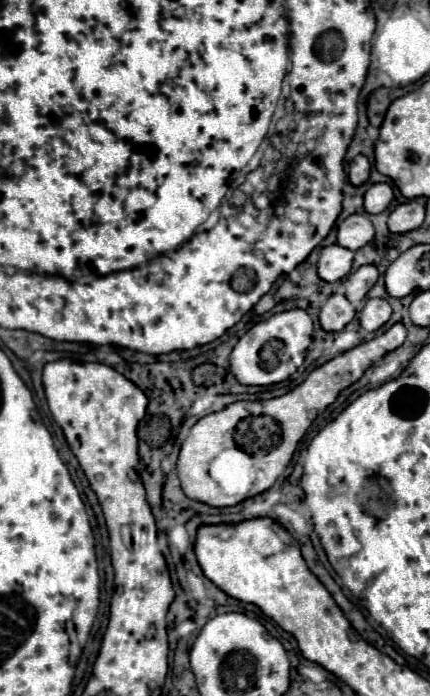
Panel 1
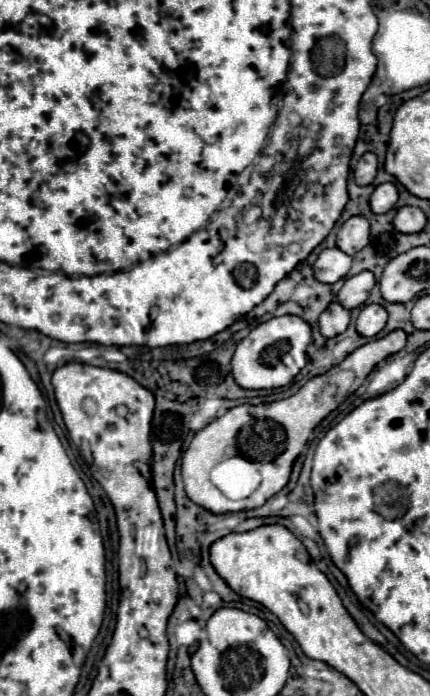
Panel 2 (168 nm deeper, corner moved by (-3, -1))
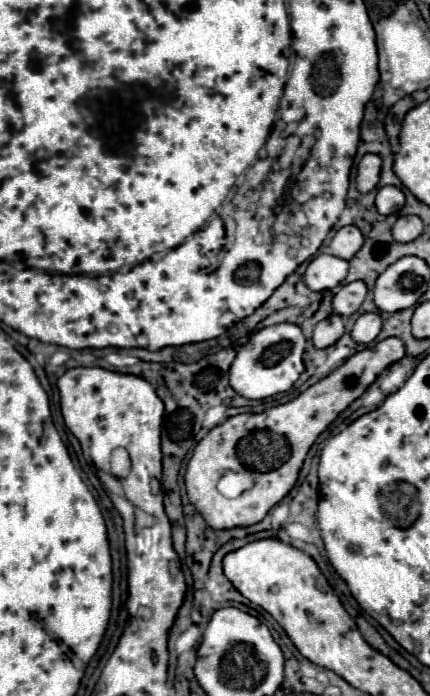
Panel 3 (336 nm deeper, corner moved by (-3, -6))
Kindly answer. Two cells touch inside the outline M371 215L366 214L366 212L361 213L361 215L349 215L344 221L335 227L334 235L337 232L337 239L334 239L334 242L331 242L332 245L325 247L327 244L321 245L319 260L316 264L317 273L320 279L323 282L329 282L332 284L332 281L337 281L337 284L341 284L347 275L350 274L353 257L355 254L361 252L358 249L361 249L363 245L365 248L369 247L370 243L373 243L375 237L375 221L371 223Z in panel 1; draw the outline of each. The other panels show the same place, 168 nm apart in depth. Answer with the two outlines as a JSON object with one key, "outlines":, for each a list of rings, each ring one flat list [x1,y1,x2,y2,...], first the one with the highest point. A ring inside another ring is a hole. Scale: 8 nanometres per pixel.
{"outlines":[[[366,212,361,215,349,215,344,221,335,227,334,235,337,232,337,239,334,239,334,243,354,251,355,254,361,252,363,245,365,248,369,247,370,243,373,243,375,237,375,221,371,223,371,215]],[[334,242,331,243,329,247,325,247,327,244,321,245,316,270,323,282,332,284,332,281,337,281,337,284,341,284,351,272,355,253]]]}

